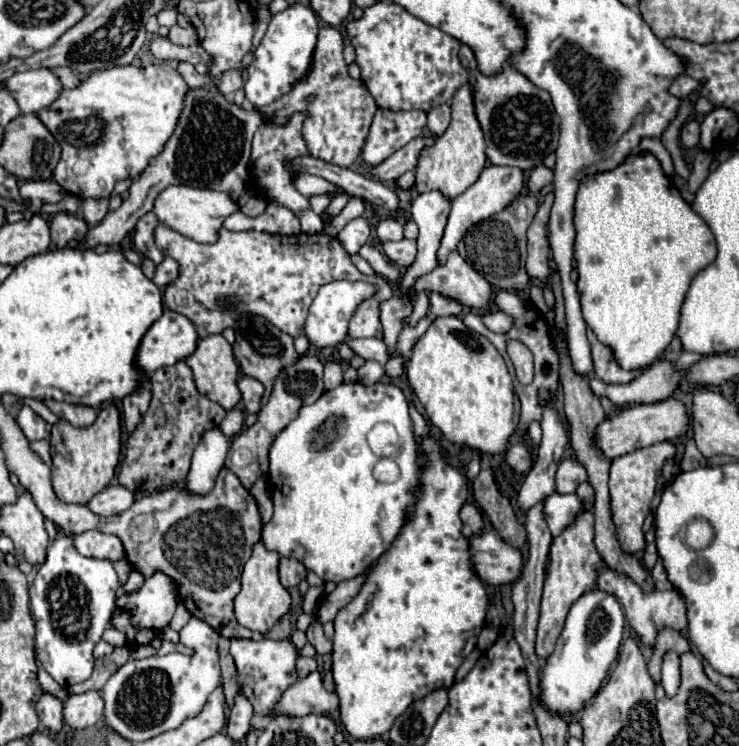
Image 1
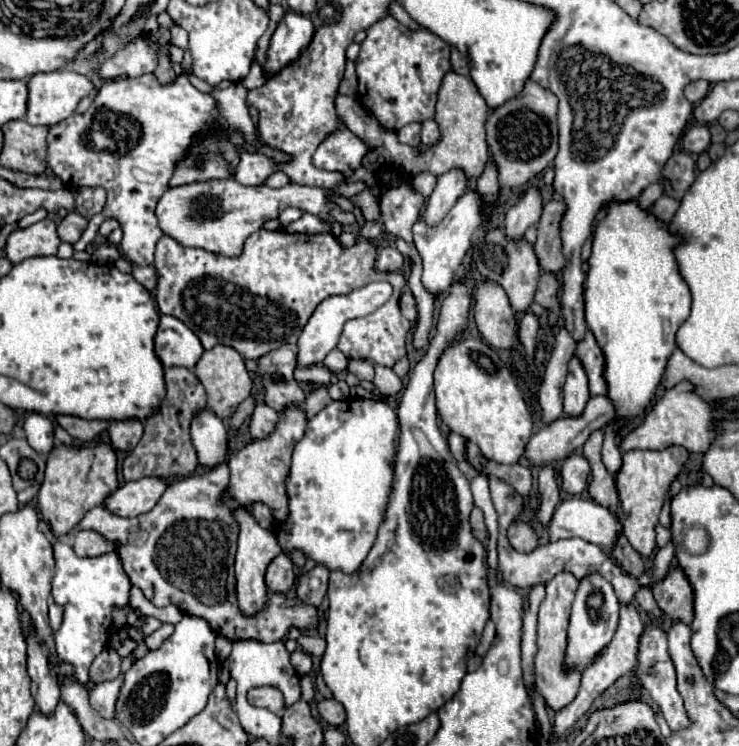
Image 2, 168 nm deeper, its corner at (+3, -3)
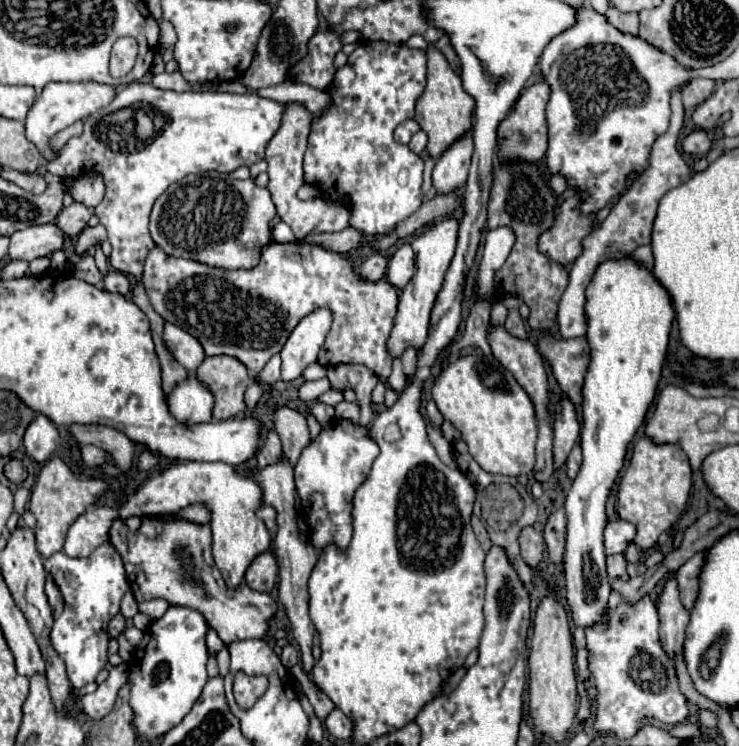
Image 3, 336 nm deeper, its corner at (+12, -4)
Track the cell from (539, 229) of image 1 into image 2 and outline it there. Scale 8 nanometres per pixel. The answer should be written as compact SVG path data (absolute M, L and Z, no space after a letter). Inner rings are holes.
M551 200L541 214L537 224L537 242L535 254L543 270L559 272L565 268L565 256L561 252L561 220L565 214L565 202Z

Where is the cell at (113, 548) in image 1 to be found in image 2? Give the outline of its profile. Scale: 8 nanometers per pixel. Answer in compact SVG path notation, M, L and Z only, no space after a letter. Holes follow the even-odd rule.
M79 530L73 538L73 550L77 556L101 556L113 552L115 544L95 530Z

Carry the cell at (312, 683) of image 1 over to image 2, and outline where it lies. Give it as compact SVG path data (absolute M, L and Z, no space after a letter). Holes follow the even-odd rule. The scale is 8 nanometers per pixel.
M321 700L319 704L317 704L317 708L319 708L319 716L327 722L327 724L331 724L331 726L335 726L335 728L339 728L339 726L343 726L345 724L345 708L337 702L337 700Z

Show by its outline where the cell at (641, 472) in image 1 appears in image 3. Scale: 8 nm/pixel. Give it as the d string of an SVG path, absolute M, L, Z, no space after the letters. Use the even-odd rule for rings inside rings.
M640 437L634 443L630 465L626 467L620 487L616 513L620 519L636 523L634 545L648 551L656 545L662 531L672 527L686 507L688 491L692 483L692 471L686 453L678 445L654 445L648 437Z

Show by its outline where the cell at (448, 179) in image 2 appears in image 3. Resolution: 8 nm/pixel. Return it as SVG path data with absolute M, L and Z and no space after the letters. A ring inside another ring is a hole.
M466 133L436 161L436 167L432 173L432 183L438 193L446 195L446 193L454 193L456 189L464 187L468 169L470 169L472 149L474 149L472 135Z

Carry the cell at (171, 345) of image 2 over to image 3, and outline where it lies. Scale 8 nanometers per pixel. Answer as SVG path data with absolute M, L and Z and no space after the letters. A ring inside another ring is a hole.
M172 323L164 325L164 345L168 347L168 351L172 351L174 359L182 367L186 367L188 373L194 373L196 367L206 357L202 345L192 335L188 335L186 331L182 331L180 327L176 327Z

